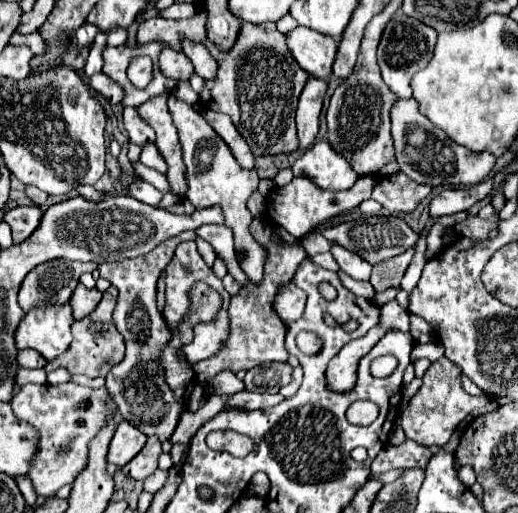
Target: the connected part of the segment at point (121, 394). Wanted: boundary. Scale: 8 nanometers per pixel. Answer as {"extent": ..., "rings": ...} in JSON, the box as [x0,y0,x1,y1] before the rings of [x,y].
{"extent":[98,230,196,442],"rings":[[[188,230],[188,232],[182,232],[180,236],[174,236],[172,240],[164,240],[142,258],[128,258],[128,260],[98,264],[100,276],[106,278],[120,292],[114,308],[114,324],[126,340],[126,356],[120,364],[112,366],[110,372],[106,374],[106,388],[114,398],[122,418],[128,420],[134,428],[138,428],[146,436],[158,436],[160,442],[172,436],[178,424],[178,418],[182,414],[182,406],[174,400],[174,394],[168,388],[162,376],[162,368],[158,364],[160,348],[168,342],[170,334],[166,330],[160,310],[156,308],[156,284],[160,274],[172,260],[176,246],[186,240],[196,240],[196,232]]]}

